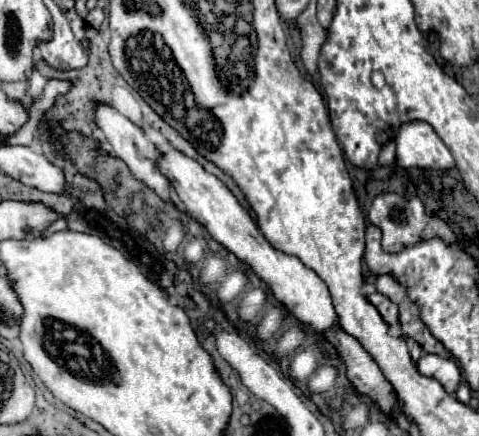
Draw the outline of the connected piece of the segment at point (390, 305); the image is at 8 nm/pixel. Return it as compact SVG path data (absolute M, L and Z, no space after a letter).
M371 293L367 299L369 299L371 305L377 307L377 311L381 313L381 317L383 317L383 321L387 325L397 325L399 323L399 309L397 309L397 305L393 301L389 301L385 295Z

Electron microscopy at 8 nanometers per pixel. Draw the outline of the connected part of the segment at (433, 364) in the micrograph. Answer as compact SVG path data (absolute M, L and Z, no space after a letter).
M425 353L417 361L417 369L419 369L421 375L437 379L445 387L447 393L455 393L461 385L461 371L459 371L459 365L453 359L445 359L445 357L439 357L439 355Z

